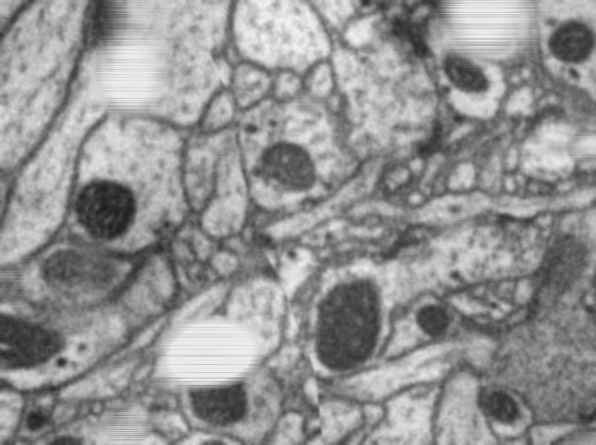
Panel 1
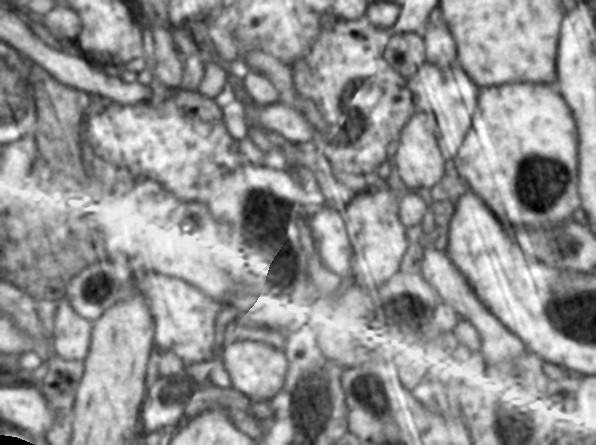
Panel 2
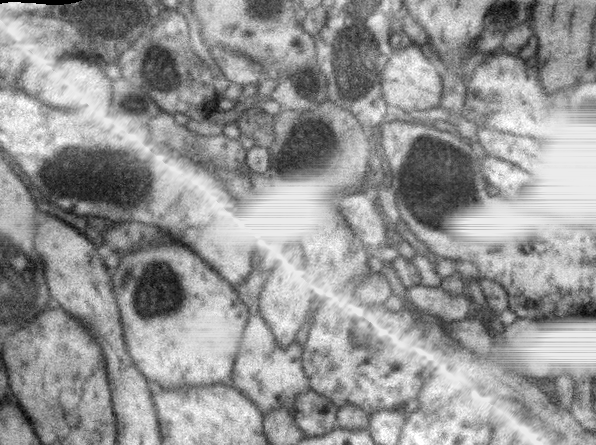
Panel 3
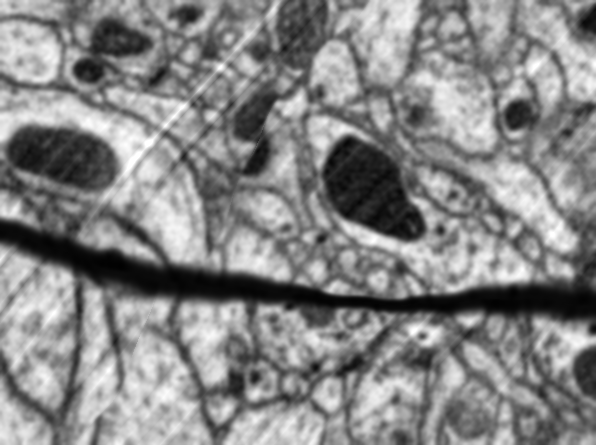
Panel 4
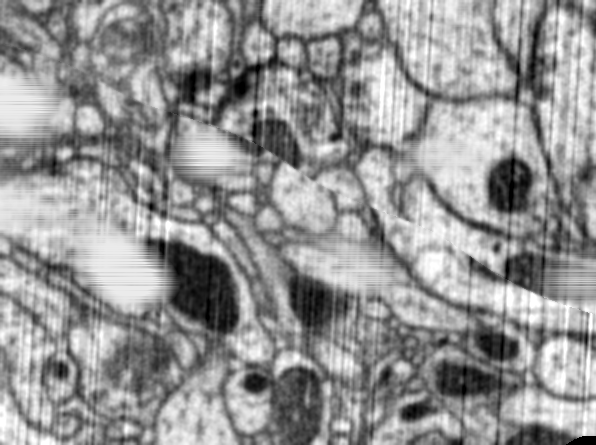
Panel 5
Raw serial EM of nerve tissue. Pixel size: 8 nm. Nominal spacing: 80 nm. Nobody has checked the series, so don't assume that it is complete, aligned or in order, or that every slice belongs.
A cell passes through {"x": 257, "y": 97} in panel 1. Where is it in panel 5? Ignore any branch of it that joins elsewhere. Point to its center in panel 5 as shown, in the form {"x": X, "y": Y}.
{"x": 323, "y": 57}

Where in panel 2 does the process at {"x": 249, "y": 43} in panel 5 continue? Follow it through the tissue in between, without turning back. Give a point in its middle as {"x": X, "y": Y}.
{"x": 350, "y": 3}

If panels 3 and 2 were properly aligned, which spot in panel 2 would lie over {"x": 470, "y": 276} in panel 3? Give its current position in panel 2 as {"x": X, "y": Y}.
{"x": 256, "y": 145}

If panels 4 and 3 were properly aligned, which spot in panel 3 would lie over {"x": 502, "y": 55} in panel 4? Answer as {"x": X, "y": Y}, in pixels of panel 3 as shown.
{"x": 575, "y": 62}

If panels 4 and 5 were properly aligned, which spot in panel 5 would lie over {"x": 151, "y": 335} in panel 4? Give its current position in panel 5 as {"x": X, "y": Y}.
{"x": 444, "y": 89}

